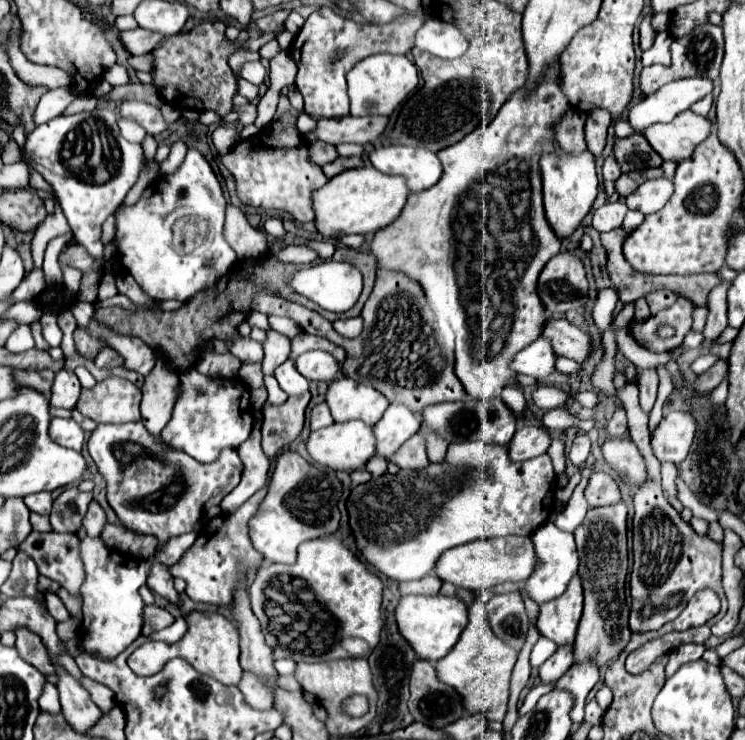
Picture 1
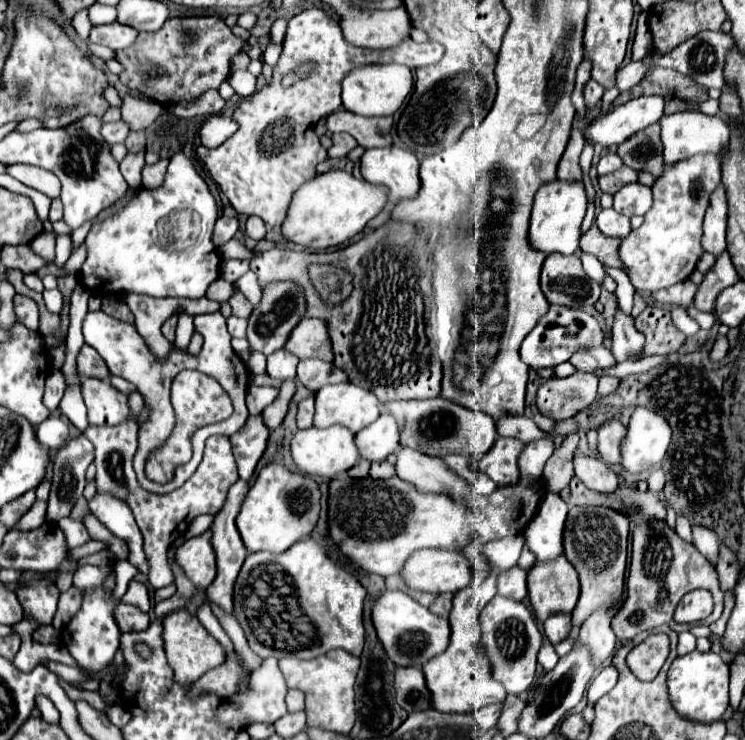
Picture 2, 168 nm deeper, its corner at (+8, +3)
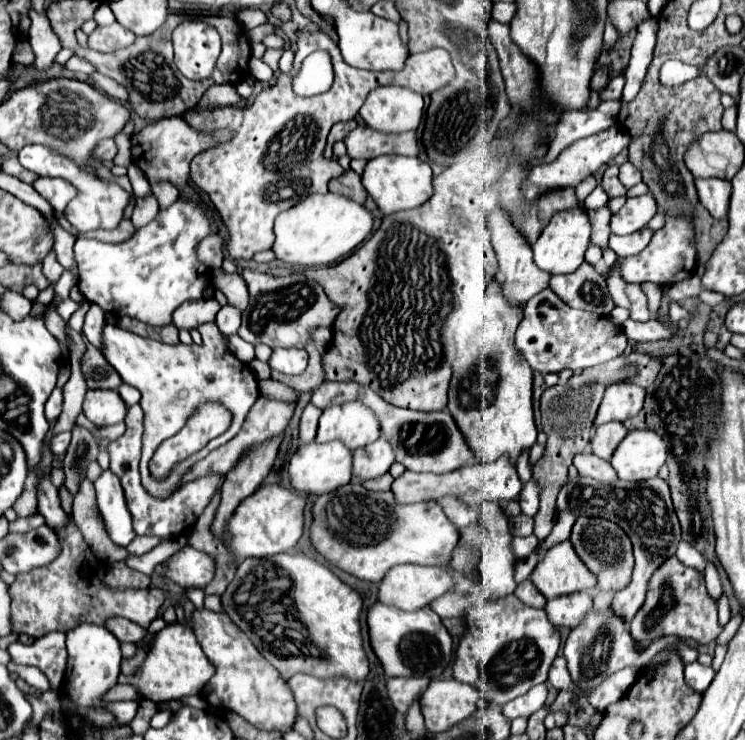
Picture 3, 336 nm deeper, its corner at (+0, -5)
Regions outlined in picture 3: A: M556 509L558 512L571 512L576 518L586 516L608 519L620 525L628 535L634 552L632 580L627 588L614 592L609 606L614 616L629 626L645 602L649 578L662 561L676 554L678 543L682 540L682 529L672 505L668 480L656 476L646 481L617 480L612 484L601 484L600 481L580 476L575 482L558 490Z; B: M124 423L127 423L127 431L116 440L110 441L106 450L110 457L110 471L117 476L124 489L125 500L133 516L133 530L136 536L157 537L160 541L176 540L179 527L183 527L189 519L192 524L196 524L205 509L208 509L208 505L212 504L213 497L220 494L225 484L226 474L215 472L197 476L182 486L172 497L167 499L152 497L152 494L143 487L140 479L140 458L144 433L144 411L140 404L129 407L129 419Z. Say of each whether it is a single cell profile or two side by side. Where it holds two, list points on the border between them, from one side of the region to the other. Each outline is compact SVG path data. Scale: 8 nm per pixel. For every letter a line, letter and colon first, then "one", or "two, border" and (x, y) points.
A: one
B: one

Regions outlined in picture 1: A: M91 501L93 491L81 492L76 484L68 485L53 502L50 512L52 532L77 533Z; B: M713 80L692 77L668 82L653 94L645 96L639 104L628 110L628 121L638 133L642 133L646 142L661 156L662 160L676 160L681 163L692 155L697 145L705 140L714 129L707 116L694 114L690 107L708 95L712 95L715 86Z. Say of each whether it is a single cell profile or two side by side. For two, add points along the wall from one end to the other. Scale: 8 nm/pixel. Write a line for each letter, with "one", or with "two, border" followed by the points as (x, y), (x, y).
A: one
B: two, border (689, 109), (681, 111), (670, 121), (653, 123), (641, 132)

